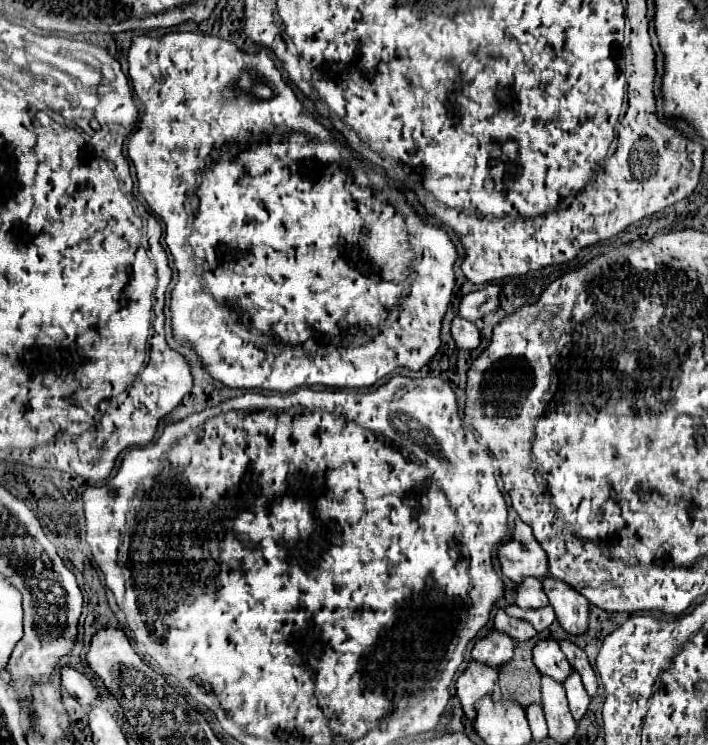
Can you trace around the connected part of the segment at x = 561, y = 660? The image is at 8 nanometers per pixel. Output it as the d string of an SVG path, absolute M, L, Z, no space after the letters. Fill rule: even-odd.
M551 637L537 641L537 645L533 647L533 661L543 675L549 675L559 683L563 683L571 671L571 665L565 659L565 653L561 651L559 643Z

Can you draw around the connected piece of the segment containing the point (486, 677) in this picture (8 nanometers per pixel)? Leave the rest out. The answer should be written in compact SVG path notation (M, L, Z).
M471 659L469 665L465 667L465 671L459 675L457 697L459 697L459 701L463 705L463 711L469 719L475 717L475 703L481 697L491 695L493 701L497 701L501 697L497 677L499 675L497 675L495 667L491 667L487 663L479 663L475 659Z

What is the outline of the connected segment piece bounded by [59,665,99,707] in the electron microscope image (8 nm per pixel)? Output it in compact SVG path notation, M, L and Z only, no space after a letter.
M63 665L59 673L61 673L61 685L69 691L69 695L73 695L79 701L81 707L91 707L93 703L97 703L99 695L85 675L81 675L77 669L69 665Z

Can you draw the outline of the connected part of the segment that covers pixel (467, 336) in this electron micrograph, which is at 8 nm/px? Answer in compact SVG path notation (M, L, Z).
M459 315L451 323L451 335L459 349L475 349L481 343L481 333L479 333L477 325Z

